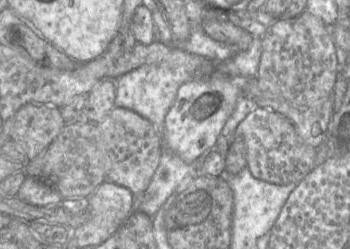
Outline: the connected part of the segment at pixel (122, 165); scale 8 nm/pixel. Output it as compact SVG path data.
M115 106L98 123L67 123L54 141L39 156L29 160L25 169L27 176L51 184L64 199L88 197L105 181L123 186L135 195L148 187L159 165L162 151L163 141L149 120L132 110Z

